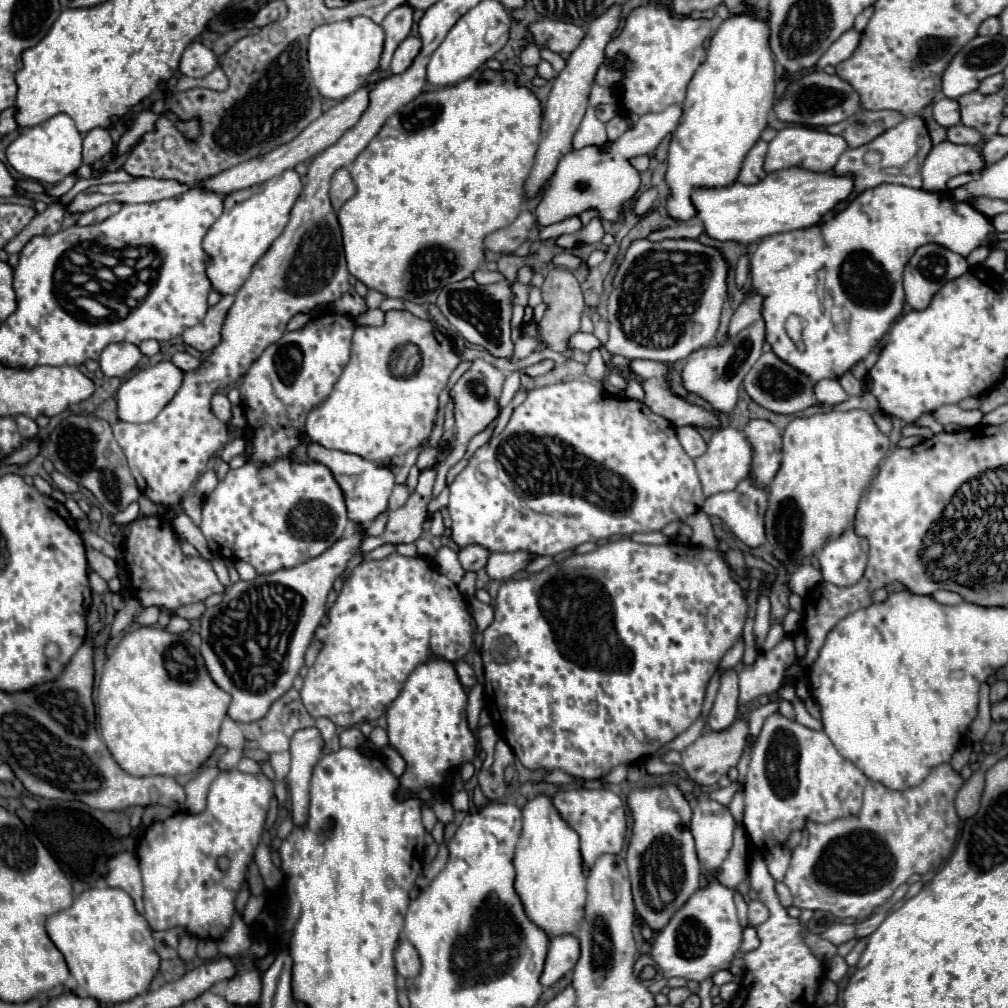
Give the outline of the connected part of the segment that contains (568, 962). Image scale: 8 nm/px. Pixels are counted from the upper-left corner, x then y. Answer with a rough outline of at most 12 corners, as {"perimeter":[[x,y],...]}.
{"perimeter":[[575,936],[551,938],[541,986],[553,986],[575,966]]}

